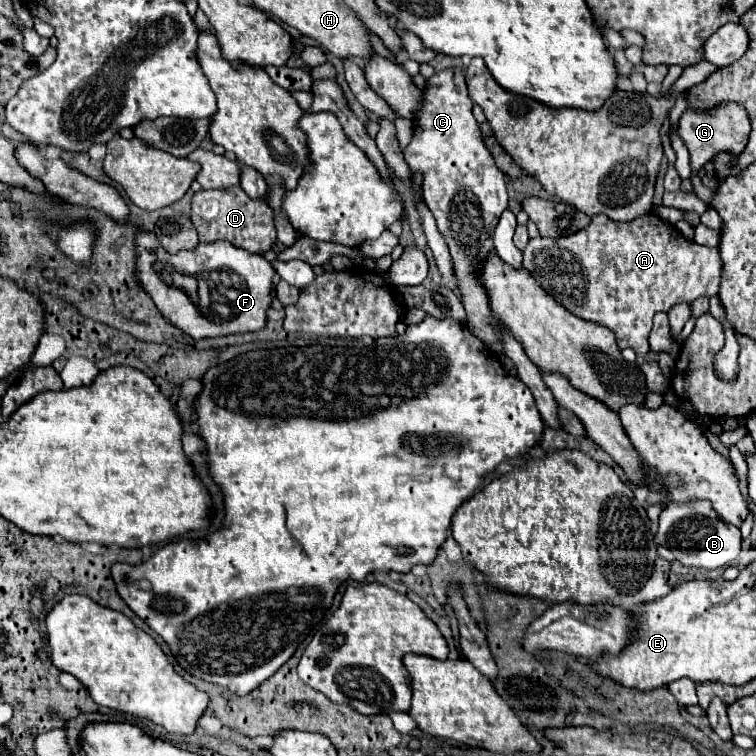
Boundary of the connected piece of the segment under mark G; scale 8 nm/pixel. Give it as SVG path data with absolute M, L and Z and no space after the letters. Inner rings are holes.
M724 103L712 111L690 111L686 109L678 121L678 135L684 141L684 145L690 151L690 165L692 165L692 184L697 196L710 207L711 200L715 192L705 187L698 172L708 161L714 159L714 155L718 151L730 151L730 153L740 153L748 141L748 133L750 133L750 121L746 111L736 105L736 103Z

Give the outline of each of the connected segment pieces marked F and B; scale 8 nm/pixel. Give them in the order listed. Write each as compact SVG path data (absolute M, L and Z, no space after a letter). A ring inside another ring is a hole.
M154 233L136 235L138 279L156 307L176 327L194 339L220 337L230 333L260 331L266 323L266 309L270 307L270 289L274 267L262 257L242 251L226 241L198 243L194 251L168 253ZM174 271L196 281L196 287L174 285Z
M708 501L694 503L668 503L660 513L660 527L656 533L660 545L668 547L674 553L674 559L684 567L702 567L718 569L734 563L740 555L742 536L739 528L722 521Z

